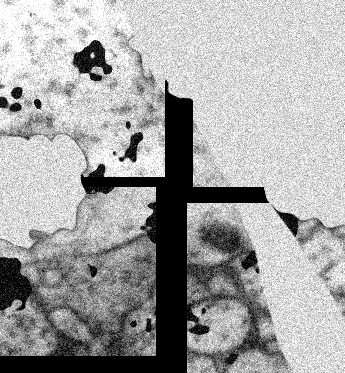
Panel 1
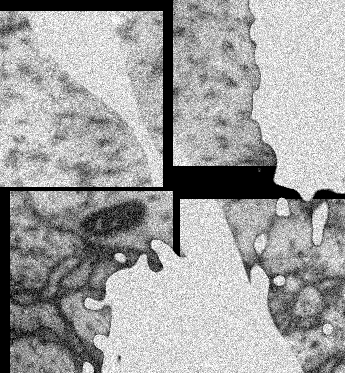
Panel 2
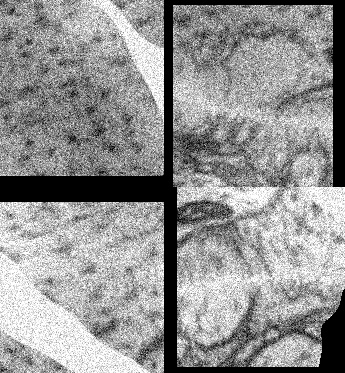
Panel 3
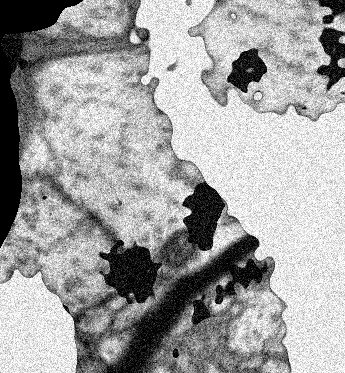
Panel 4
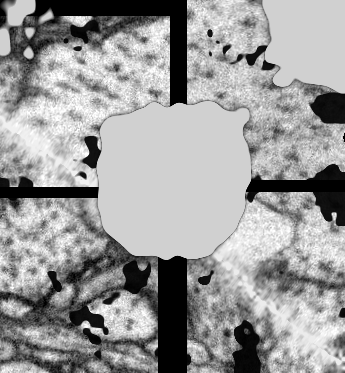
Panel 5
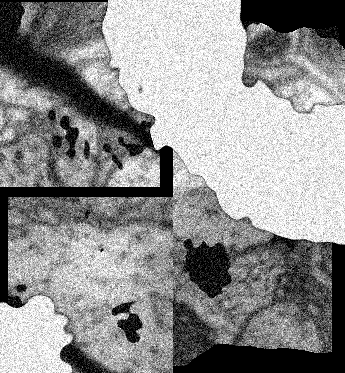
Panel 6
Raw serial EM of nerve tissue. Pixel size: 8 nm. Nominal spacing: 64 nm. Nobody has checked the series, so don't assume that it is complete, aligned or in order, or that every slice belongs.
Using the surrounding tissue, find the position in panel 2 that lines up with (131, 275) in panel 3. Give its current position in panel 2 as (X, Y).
(35, 127)

